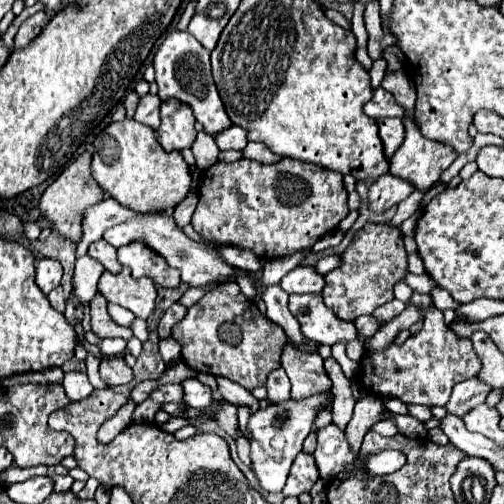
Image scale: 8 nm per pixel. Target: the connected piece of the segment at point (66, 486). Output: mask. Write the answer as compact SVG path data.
M50 471L48 477L54 481L54 493L64 493L64 491L70 491L74 479L70 475L56 475Z

